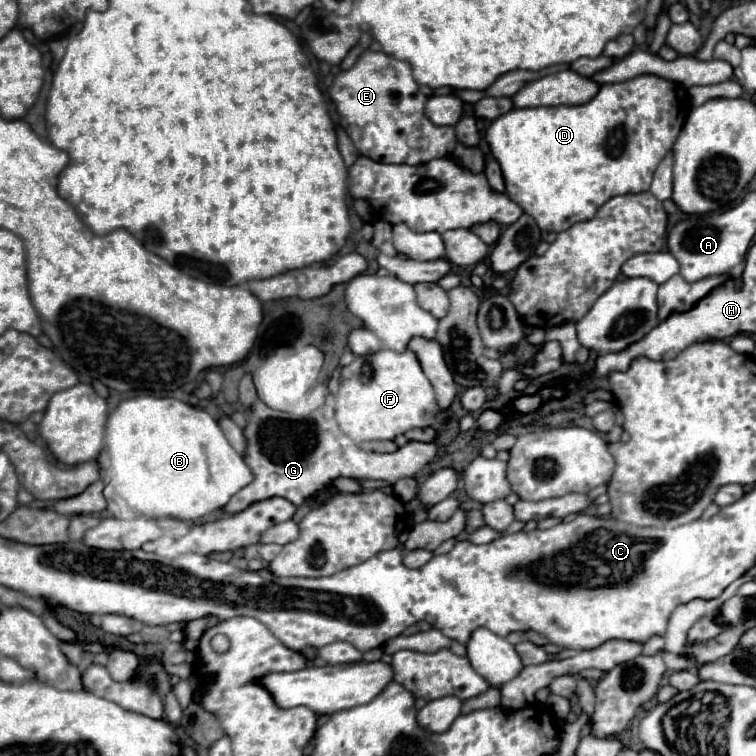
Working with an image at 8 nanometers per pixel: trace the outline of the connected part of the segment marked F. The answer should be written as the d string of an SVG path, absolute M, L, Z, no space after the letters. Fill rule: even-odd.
M382 349L366 359L356 357L350 365L342 367L340 389L336 393L336 421L350 439L394 439L416 427L434 427L440 419L438 415L434 389L410 349L402 355Z

